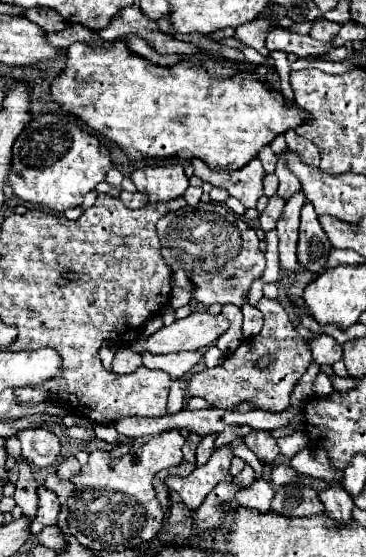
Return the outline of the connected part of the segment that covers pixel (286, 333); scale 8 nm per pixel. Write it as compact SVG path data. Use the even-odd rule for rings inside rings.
M261 297L255 307L263 313L265 319L261 333L253 339L247 339L231 357L225 359L223 365L193 375L189 381L191 397L203 397L219 409L235 409L241 401L253 401L263 411L271 413L279 413L289 407L289 395L293 387L313 361L311 351L307 347L309 339L295 333L285 309L279 305L277 299ZM261 355L269 355L273 359L273 367L269 367L269 371L257 371L255 363Z

